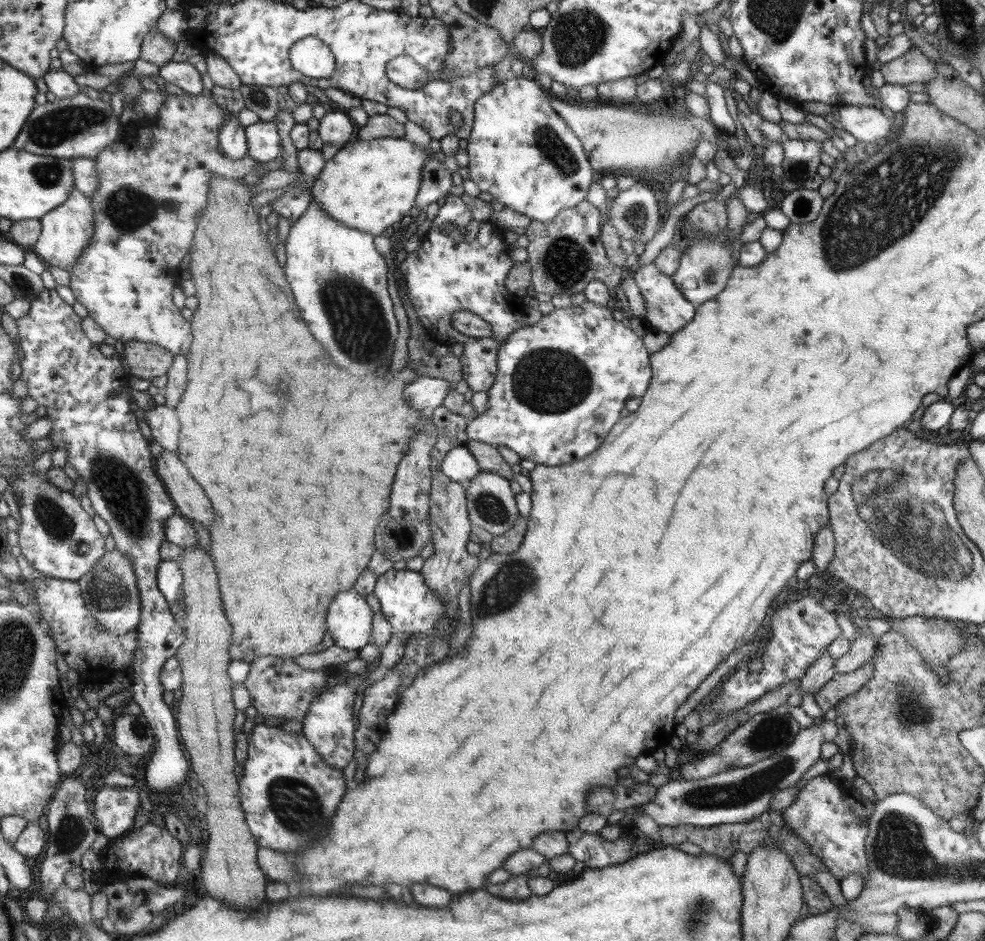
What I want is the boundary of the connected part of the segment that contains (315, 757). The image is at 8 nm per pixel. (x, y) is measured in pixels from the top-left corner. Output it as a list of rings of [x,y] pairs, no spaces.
[[[261,723],[252,729],[248,756],[241,767],[242,804],[246,820],[262,848],[272,849],[287,855],[299,854],[328,834],[339,804],[347,792],[342,770],[334,770],[317,753],[316,748],[301,732],[299,735],[284,731],[282,726],[268,727]]]

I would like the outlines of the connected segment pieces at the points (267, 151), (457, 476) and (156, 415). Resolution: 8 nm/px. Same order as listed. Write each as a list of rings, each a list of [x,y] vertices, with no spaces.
[[[260,121],[245,127],[248,141],[247,158],[255,162],[276,160],[283,151],[278,129],[274,121]]]
[[[459,445],[450,451],[441,464],[441,471],[445,472],[450,480],[461,484],[467,484],[480,470],[474,455],[464,445]]]
[[[156,405],[151,410],[145,410],[145,422],[150,427],[153,440],[158,442],[160,446],[170,452],[177,452],[178,439],[180,432],[180,421],[175,409],[170,408],[168,405]]]

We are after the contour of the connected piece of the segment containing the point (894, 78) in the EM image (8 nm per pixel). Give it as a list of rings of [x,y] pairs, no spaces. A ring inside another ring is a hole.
[[[913,48],[904,56],[885,63],[881,69],[885,84],[897,84],[905,87],[912,82],[932,80],[936,76],[936,64],[929,60],[922,51]]]

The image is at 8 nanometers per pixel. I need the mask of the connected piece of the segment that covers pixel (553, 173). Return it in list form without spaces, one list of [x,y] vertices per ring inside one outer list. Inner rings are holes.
[[[519,76],[508,80],[503,83],[494,85],[490,92],[486,92],[481,99],[477,101],[476,105],[476,118],[473,120],[473,130],[469,134],[467,151],[469,156],[468,170],[470,171],[470,179],[474,181],[480,188],[481,192],[488,192],[498,202],[501,202],[504,206],[528,216],[531,220],[538,222],[551,222],[555,217],[565,208],[576,207],[578,203],[581,203],[586,194],[588,194],[588,188],[592,184],[592,176],[594,176],[594,170],[590,168],[589,157],[586,154],[586,150],[582,140],[580,140],[577,134],[566,124],[566,121],[554,110],[553,104],[550,104],[548,91],[544,89],[540,83],[532,77]]]

